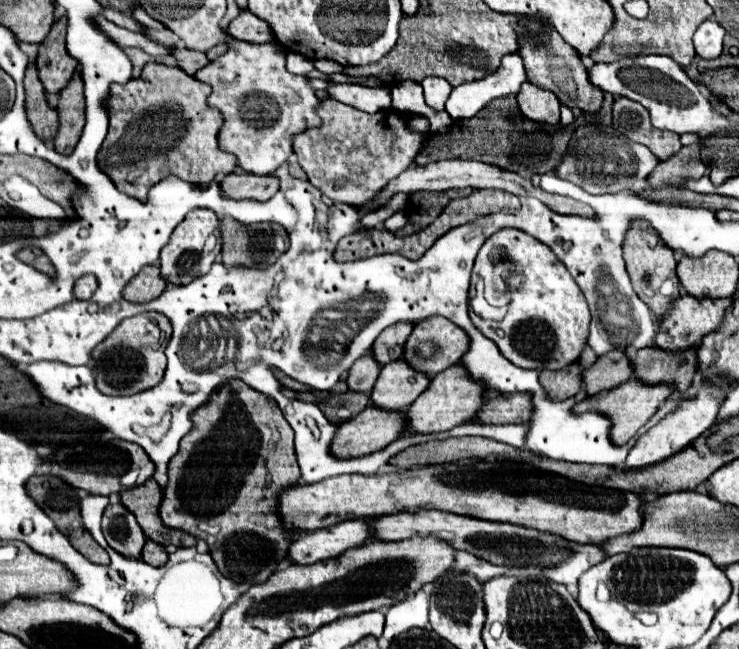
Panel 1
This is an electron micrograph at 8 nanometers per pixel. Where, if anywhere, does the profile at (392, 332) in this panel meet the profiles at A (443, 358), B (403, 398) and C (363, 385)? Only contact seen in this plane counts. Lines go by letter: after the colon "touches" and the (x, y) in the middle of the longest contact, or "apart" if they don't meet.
A: touches (407, 339)
B: touches (393, 360)
C: touches (376, 358)

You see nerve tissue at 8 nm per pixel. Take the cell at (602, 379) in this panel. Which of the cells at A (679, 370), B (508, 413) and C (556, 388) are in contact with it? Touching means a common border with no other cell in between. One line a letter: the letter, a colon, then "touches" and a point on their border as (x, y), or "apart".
A: touches (633, 366)
B: apart
C: touches (582, 379)

